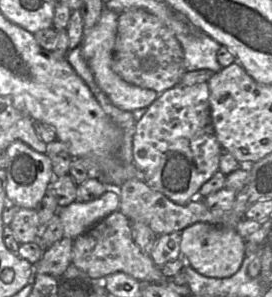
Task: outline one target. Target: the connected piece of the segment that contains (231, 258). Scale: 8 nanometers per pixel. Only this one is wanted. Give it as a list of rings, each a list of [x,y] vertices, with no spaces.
[[[195,223],[181,232],[181,257],[186,265],[211,278],[229,278],[238,272],[245,258],[245,241],[230,228]]]

